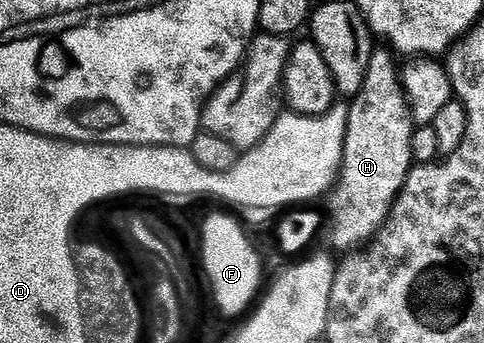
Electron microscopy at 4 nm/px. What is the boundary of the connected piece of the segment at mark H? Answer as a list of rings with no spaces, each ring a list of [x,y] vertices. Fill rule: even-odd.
[[[372,51],[371,61],[365,74],[363,89],[353,97],[347,109],[347,133],[343,143],[343,165],[339,167],[338,181],[330,193],[331,200],[331,244],[346,254],[362,249],[370,244],[371,239],[379,232],[379,227],[387,221],[395,199],[411,172],[413,161],[411,158],[411,134],[413,121],[411,112],[407,108],[407,99],[403,93],[403,86],[399,83],[400,69],[395,68],[396,57],[390,51]]]

